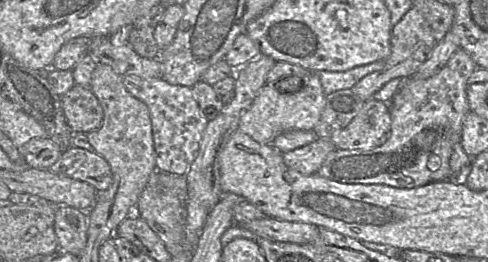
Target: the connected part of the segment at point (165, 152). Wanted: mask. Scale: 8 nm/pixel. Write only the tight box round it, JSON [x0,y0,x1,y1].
[123,76,208,176]

